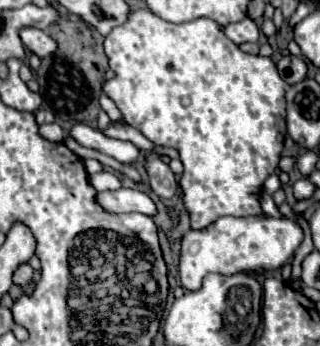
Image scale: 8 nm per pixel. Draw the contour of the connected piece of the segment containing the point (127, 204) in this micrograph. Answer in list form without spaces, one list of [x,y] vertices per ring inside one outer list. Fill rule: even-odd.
[[[117,189],[117,191],[103,191],[97,195],[97,201],[109,213],[143,213],[143,215],[157,215],[157,207],[153,199],[137,189]]]

